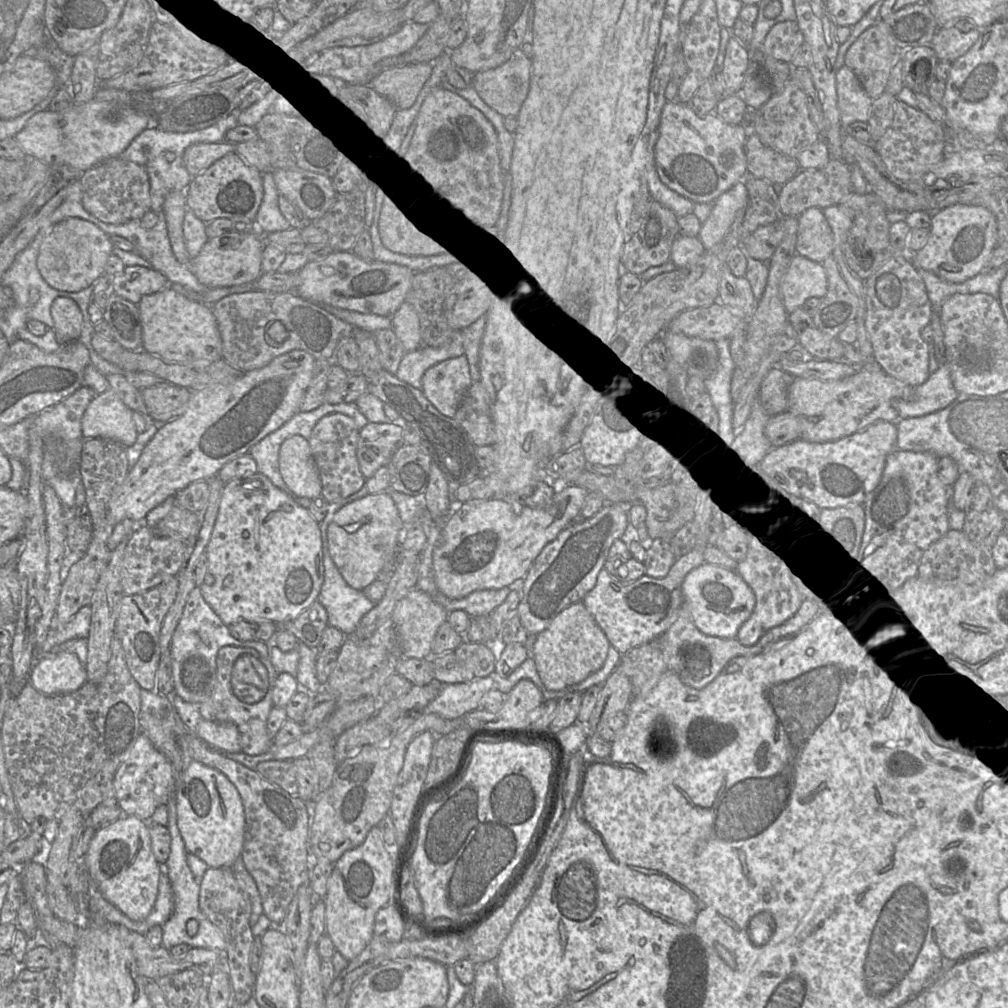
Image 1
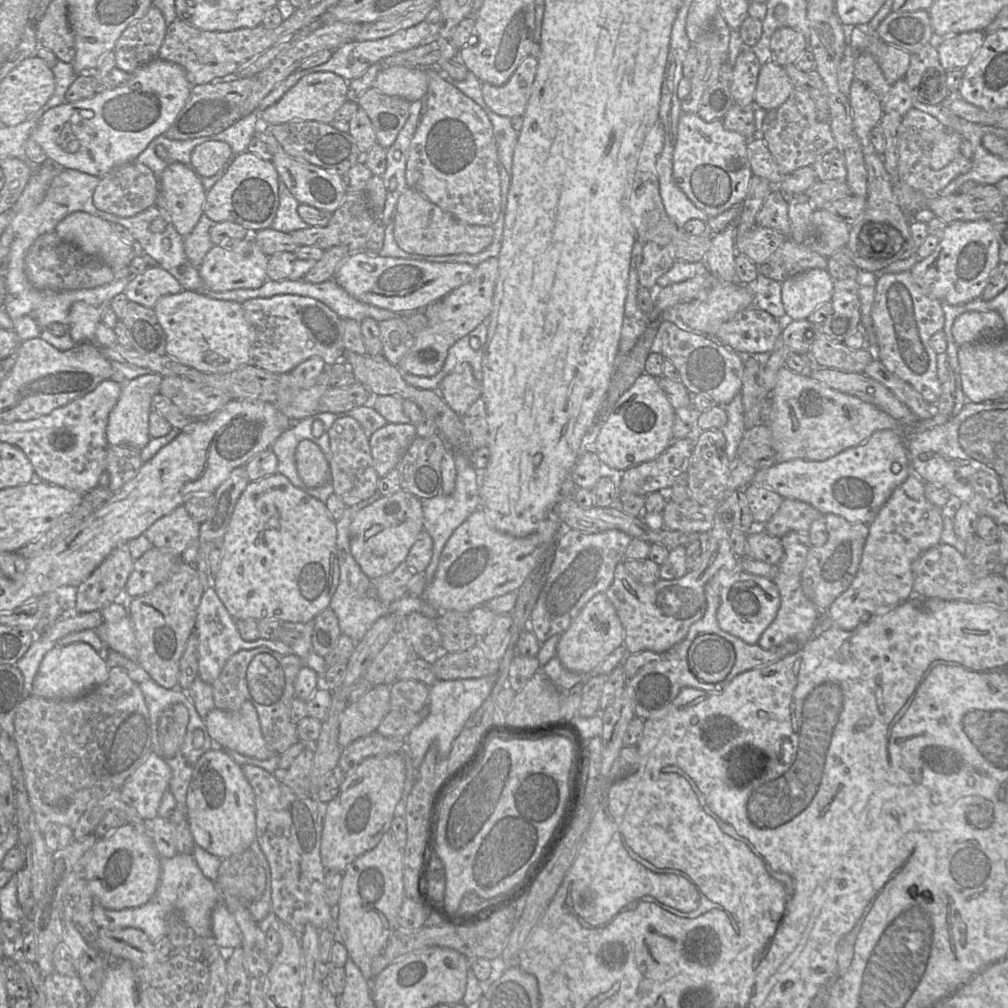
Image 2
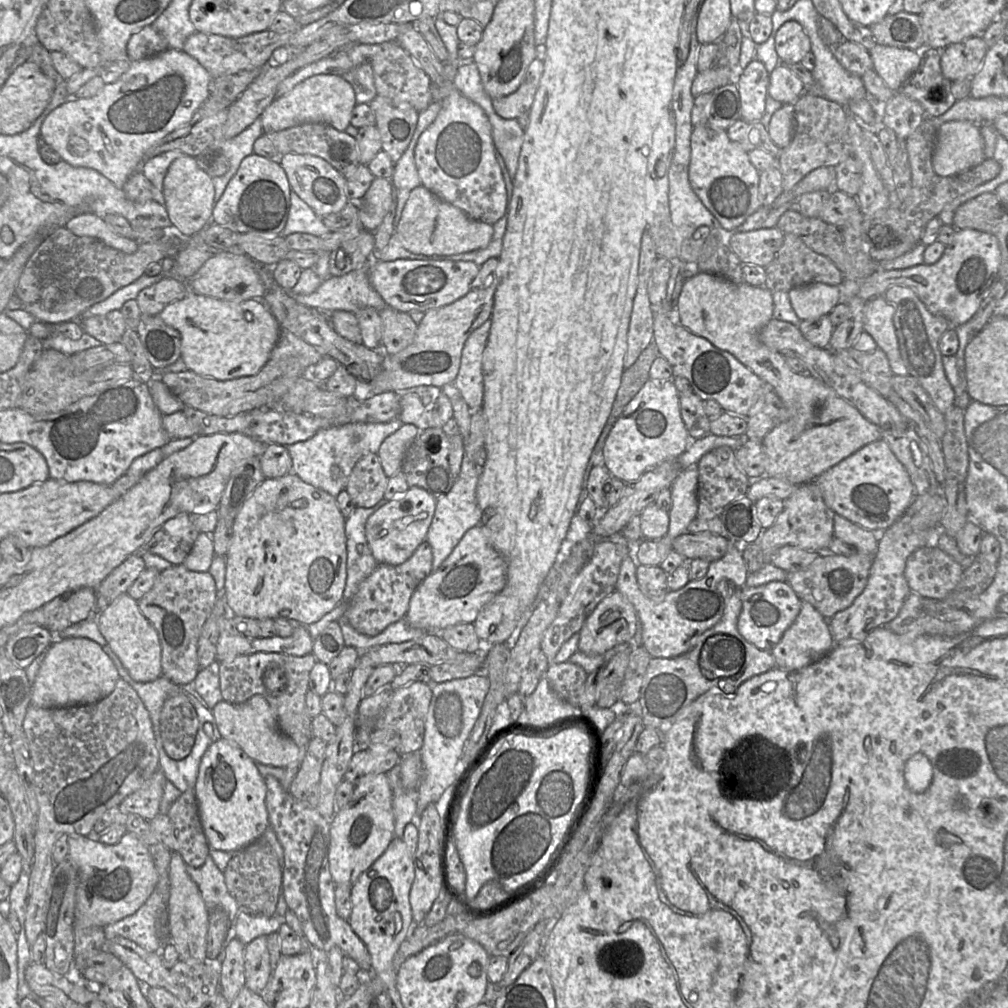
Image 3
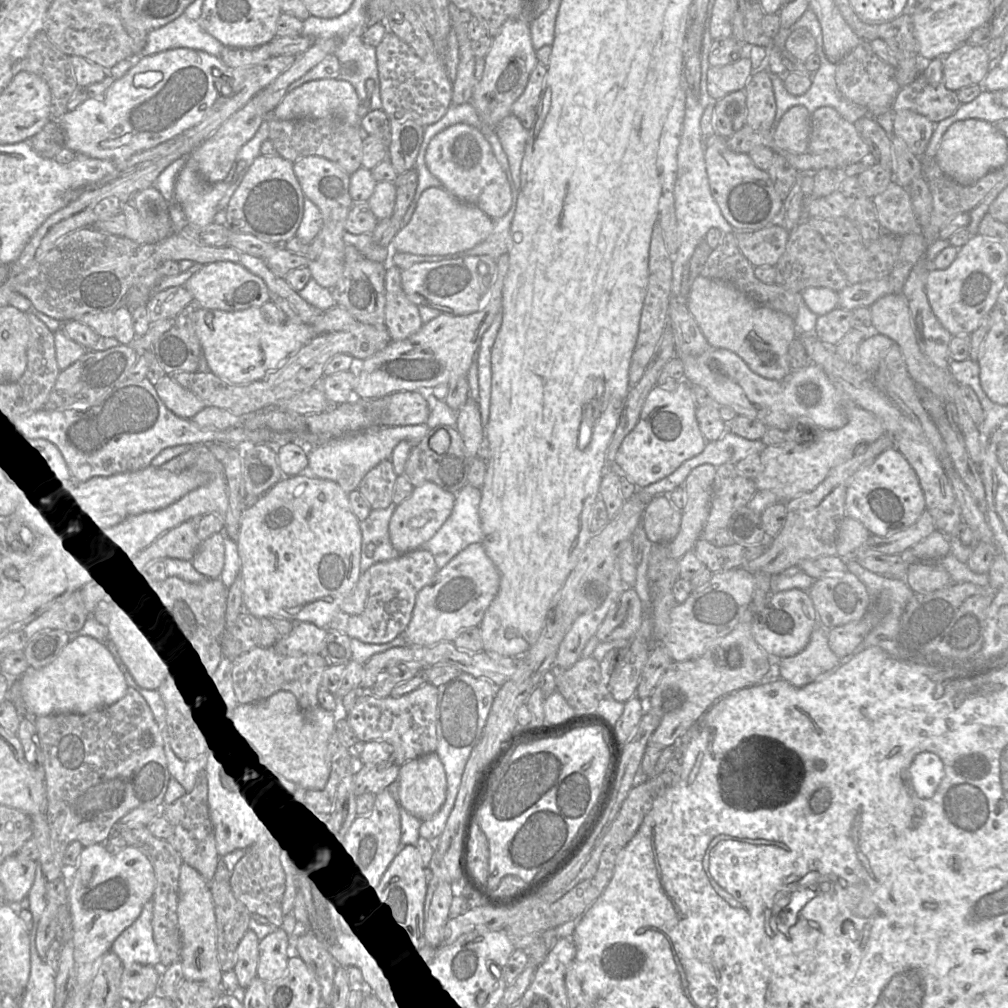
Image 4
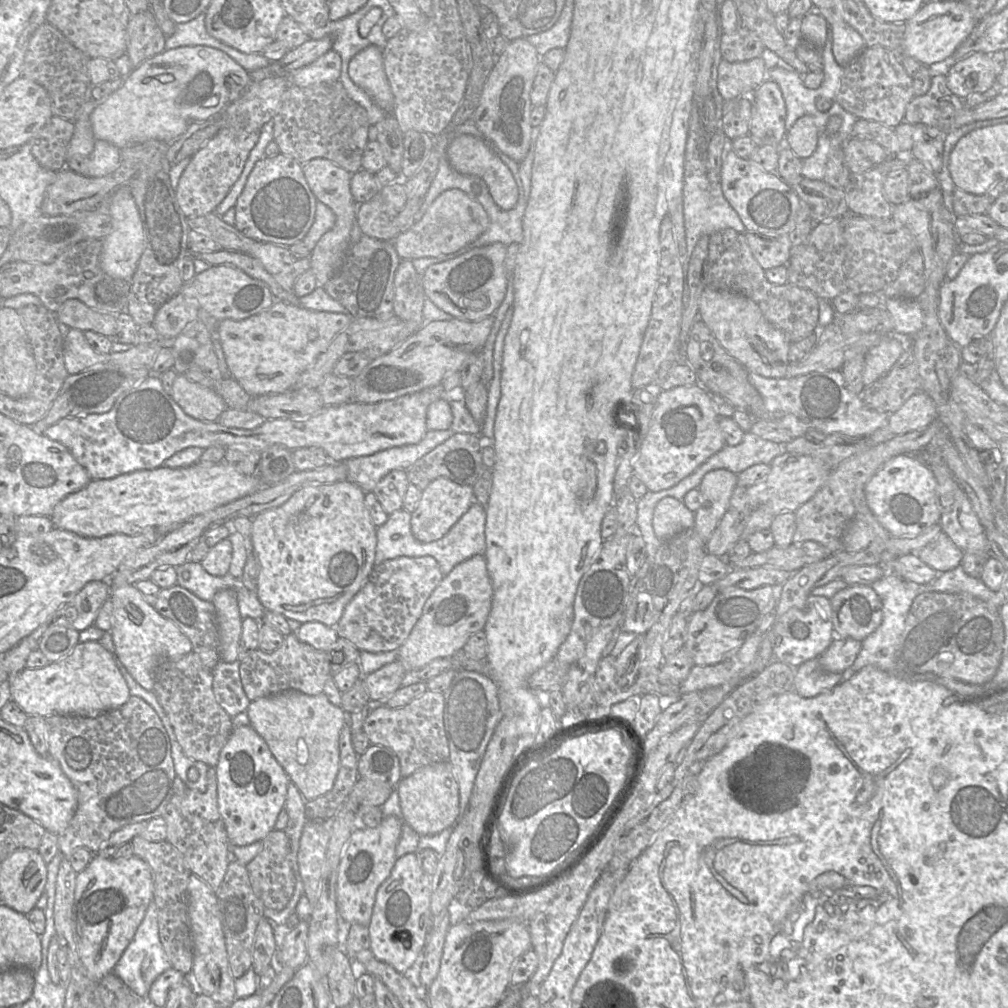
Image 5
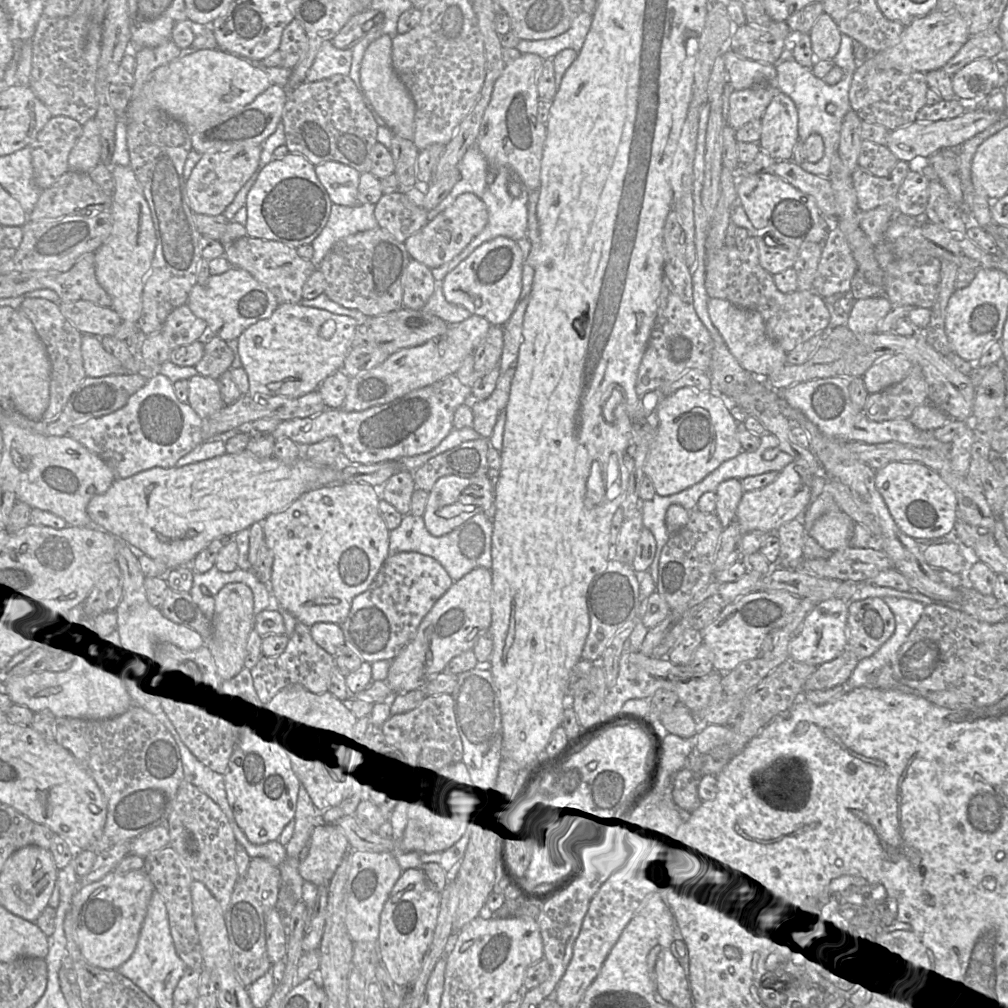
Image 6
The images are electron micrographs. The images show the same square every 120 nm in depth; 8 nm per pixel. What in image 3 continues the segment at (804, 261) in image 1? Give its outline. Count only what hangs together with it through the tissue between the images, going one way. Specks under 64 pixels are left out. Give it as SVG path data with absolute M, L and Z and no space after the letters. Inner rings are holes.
M824 283L794 287L788 293L791 306L802 321L829 314L840 300L838 286Z

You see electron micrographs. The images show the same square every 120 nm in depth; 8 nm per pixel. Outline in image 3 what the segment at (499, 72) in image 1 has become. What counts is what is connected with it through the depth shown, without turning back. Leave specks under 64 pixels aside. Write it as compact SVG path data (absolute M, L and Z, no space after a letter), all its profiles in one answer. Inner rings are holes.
M535 58L527 67L517 90L509 95L492 99L495 112L505 119L516 119L524 113L529 113L543 70L543 62Z

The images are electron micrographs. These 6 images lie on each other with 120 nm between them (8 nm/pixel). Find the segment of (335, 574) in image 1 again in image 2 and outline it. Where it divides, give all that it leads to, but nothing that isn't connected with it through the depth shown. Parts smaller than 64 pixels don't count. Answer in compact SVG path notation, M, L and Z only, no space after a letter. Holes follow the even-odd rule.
M376 492L370 498L363 500L358 504L347 506L341 518L336 521L340 579L338 587L331 598L330 607L338 618L341 633L349 636L355 642L360 641L373 623L386 614L391 614L398 619L398 629L401 630L402 622L413 612L418 612L435 619L437 619L439 615L439 611L428 602L424 601L421 597L404 596L391 604L382 602L373 593L371 580L364 574L352 555L350 549L349 526L359 510L372 504L380 497L382 497L382 495Z

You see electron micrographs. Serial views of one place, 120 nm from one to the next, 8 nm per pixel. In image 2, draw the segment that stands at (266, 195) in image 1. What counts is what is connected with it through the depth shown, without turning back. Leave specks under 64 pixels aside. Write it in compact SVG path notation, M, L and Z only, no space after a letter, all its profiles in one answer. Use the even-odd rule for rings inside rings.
M282 180L278 183L279 205L271 228L276 231L290 233L309 227L297 212L299 202L293 197Z

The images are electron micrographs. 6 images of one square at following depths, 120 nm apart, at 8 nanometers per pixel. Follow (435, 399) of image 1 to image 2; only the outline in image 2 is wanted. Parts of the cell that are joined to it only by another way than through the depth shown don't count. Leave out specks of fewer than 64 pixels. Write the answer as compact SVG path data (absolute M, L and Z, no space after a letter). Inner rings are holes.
M464 363L447 374L442 379L439 389L434 392L462 417L481 397L481 382L475 378L470 365Z

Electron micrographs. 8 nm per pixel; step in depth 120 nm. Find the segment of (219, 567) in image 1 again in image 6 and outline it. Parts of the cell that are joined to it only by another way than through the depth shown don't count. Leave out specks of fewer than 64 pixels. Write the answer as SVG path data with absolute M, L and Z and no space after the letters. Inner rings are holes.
M345 483L323 486L302 494L291 505L281 512L269 515L260 521L263 528L264 544L273 553L273 565L269 588L273 602L281 609L289 612L297 622L311 627L315 623L325 622L341 625L347 618L353 599L367 590L373 582L381 566L389 557L389 530L380 514L379 501L381 500L379 487L373 487L367 483Z

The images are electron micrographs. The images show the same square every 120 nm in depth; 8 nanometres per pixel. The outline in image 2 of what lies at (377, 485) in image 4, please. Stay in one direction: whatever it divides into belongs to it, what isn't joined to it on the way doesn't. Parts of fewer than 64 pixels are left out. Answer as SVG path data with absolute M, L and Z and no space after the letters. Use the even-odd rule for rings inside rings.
M351 417L337 419L328 430L330 452L327 462L331 473L334 494L338 495L346 506L353 506L370 498L377 492L378 476L371 455L368 438L361 425Z

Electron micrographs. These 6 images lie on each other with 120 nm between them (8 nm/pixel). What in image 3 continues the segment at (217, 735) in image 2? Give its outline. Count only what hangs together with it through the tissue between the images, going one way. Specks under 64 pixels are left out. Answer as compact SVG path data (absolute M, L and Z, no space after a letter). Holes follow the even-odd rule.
M255 695L239 704L222 700L212 709L212 713L221 738L239 746L254 761L285 768L289 765L299 767L303 760L305 749L299 748L280 731L275 712L263 696Z

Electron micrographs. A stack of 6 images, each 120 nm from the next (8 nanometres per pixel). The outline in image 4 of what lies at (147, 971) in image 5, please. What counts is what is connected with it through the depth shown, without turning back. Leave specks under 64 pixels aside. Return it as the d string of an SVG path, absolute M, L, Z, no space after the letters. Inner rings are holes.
M153 901L143 907L135 922L113 942L111 950L123 965L141 964L161 967L160 953L153 938Z

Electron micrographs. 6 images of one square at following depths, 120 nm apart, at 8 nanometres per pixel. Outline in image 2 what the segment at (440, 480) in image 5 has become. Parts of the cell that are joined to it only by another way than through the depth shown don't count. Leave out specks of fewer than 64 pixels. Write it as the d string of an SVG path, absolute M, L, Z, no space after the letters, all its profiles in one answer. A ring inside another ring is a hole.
M400 490L392 495L380 497L357 512L349 526L351 553L364 574L370 580L375 580L392 572L405 560L422 530L422 500Z

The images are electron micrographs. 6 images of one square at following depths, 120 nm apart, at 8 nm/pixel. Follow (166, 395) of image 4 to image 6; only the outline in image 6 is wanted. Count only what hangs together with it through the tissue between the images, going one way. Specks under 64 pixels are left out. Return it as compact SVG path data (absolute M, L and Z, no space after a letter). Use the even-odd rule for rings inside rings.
M196 375L191 377L188 383L187 404L201 419L214 415L226 406L222 400L217 380Z

